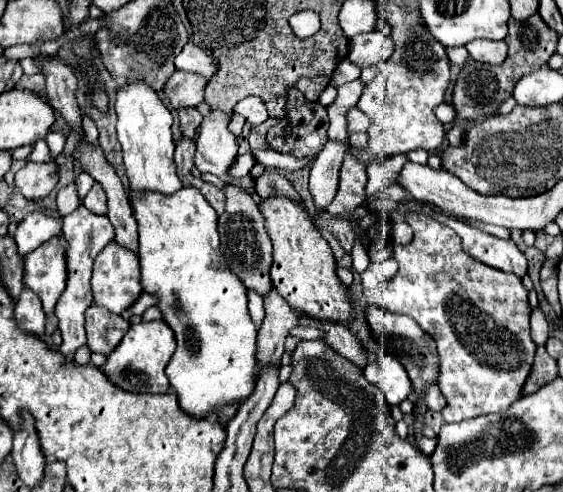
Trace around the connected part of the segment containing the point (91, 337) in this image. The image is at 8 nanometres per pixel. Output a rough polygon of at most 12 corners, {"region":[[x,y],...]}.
{"region":[[91,305],[85,313],[87,345],[109,355],[131,323]]}

